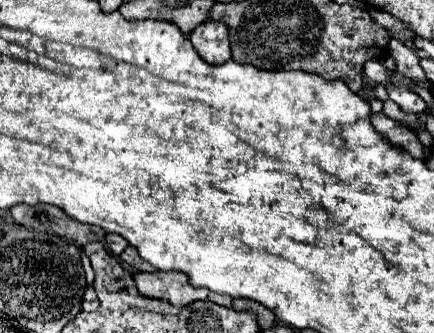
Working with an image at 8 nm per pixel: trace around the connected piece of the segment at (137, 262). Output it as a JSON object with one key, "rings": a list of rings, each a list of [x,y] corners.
{"rings":[[[127,247],[123,251],[123,255],[119,255],[119,257],[121,257],[121,261],[125,261],[135,271],[153,271],[153,267],[139,257],[139,253],[135,251],[135,247]]]}

